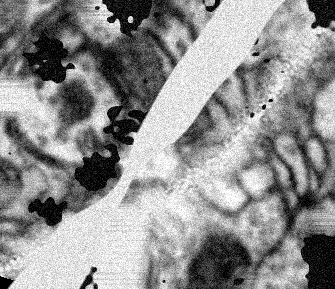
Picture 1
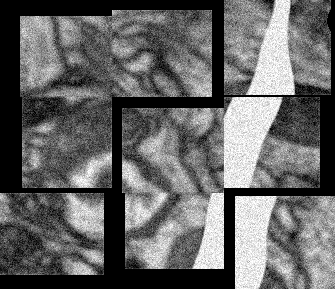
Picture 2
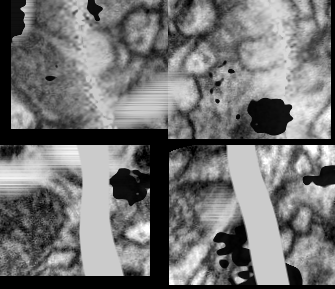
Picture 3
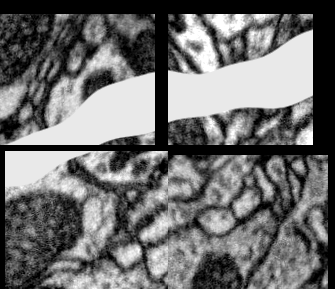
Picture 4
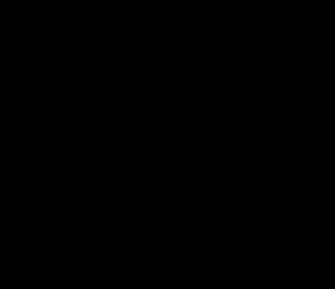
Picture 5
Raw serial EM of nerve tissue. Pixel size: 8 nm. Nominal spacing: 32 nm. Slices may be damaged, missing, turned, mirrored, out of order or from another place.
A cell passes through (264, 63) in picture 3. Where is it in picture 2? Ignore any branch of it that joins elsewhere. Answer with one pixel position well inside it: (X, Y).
(202, 117)

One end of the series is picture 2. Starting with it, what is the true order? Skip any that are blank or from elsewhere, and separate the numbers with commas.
2, 4, 1, 3

